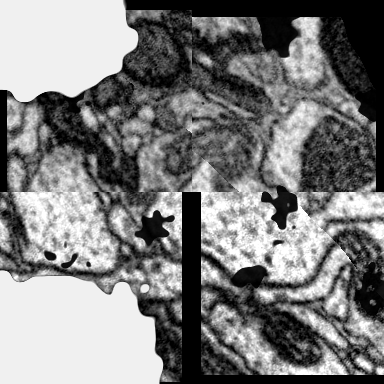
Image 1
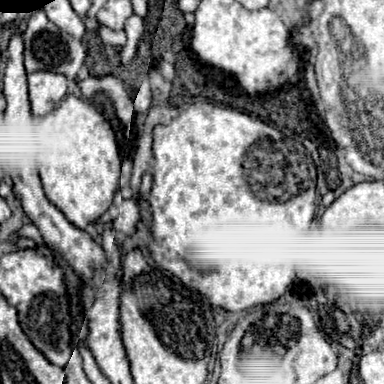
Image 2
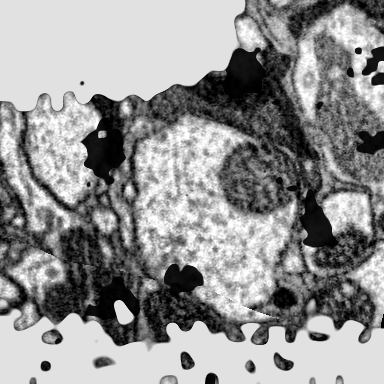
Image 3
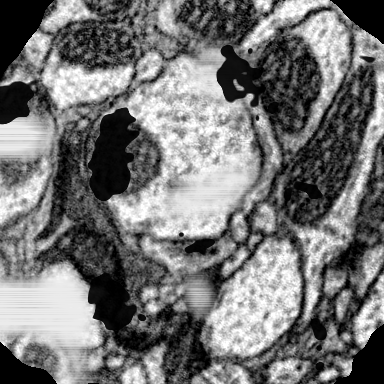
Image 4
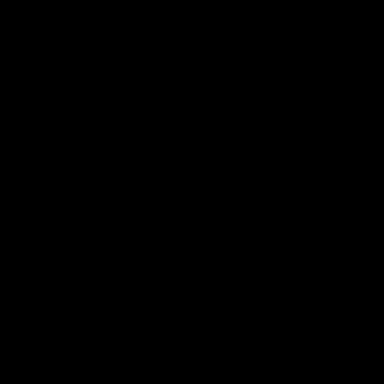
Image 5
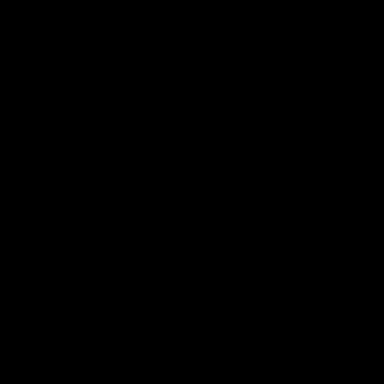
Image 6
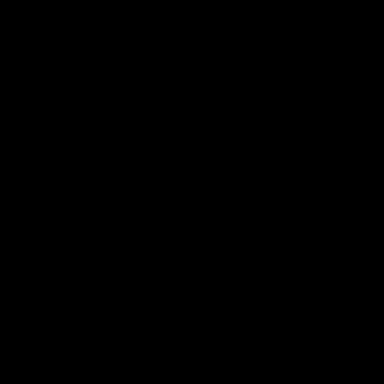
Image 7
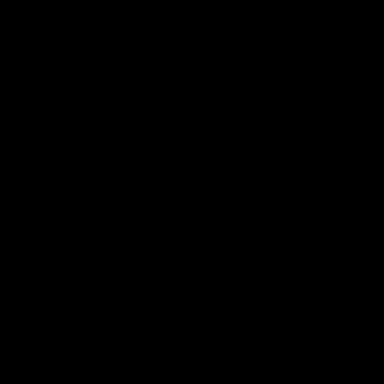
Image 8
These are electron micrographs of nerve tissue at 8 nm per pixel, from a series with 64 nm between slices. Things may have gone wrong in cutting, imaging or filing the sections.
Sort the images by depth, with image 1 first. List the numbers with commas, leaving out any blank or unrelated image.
1, 4, 3, 2

